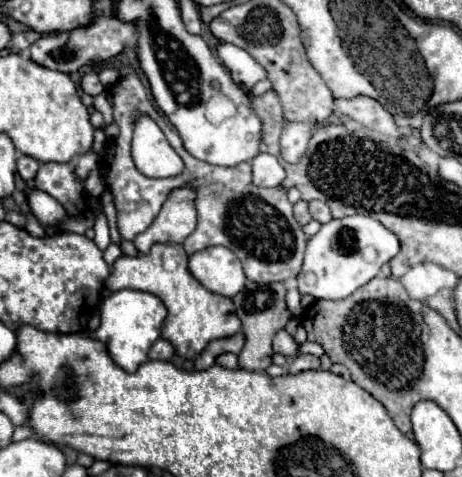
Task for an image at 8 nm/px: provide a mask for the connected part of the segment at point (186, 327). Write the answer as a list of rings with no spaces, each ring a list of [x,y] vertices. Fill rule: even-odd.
[[[155,244],[149,254],[139,254],[137,258],[123,256],[113,264],[105,288],[111,292],[129,288],[155,294],[163,300],[169,314],[161,330],[161,338],[169,340],[175,352],[185,360],[195,360],[213,340],[231,338],[241,332],[241,320],[235,312],[231,298],[209,292],[195,280],[187,270],[187,252],[181,244]],[[171,254],[171,256],[169,256]],[[173,260],[173,262],[171,262]]]

